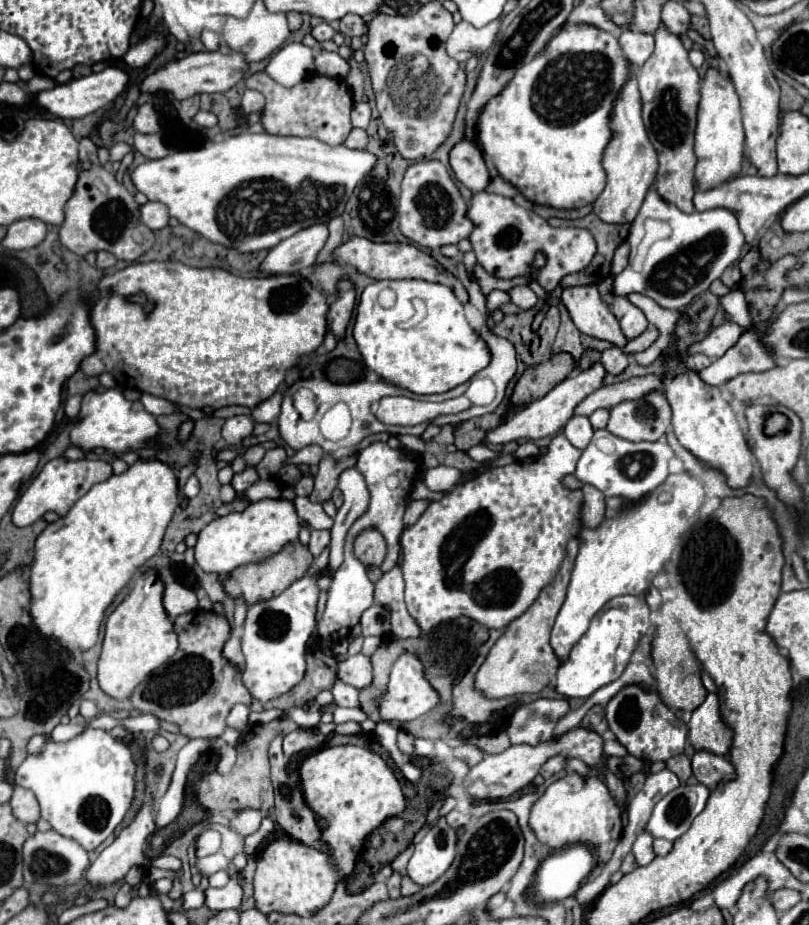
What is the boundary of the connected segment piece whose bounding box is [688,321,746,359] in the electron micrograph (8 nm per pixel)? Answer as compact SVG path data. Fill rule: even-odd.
M728 321L728 323L720 325L720 327L716 327L712 333L708 333L702 341L694 343L688 353L690 353L690 355L704 353L704 355L708 355L708 357L712 357L712 359L718 359L718 357L722 357L732 345L736 345L736 341L740 339L740 335L742 335L744 331L746 331L744 327L736 325L734 321Z

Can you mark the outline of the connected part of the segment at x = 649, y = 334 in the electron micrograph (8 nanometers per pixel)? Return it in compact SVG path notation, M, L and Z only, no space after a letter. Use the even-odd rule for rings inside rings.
M650 325L650 327L640 335L640 337L636 337L636 339L628 341L628 345L622 349L622 353L626 353L626 355L640 353L640 351L648 349L656 339L658 339L658 329L656 329L654 325Z

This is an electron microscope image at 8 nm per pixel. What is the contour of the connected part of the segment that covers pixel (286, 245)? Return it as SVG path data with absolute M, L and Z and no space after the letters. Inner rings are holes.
M312 225L272 247L260 265L262 273L298 273L314 265L328 237L326 225Z

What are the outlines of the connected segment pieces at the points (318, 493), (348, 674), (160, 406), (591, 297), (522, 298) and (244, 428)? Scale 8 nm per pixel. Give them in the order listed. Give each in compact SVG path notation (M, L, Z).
M324 457L318 465L318 473L314 475L314 491L310 495L310 501L314 503L324 503L332 497L332 491L338 485L340 473L344 469L350 469L356 465L356 457L344 457L344 459L332 459Z
M358 653L358 655L352 655L346 661L342 661L338 665L338 679L344 681L346 685L356 687L358 691L370 687L372 679L374 679L370 657L366 657L364 653Z
M142 395L140 397L140 401L142 401L142 405L144 405L144 409L148 411L148 413L152 413L152 415L162 415L162 413L172 413L174 411L174 405L172 403L168 403L166 399L160 399L160 397L154 397L154 395Z
M596 285L566 287L562 291L562 303L582 333L608 341L619 348L627 344L618 320L600 299Z
M518 285L518 287L512 287L508 291L510 299L514 305L518 305L520 309L530 309L536 305L536 293L528 287L528 285Z
M236 415L236 417L226 419L226 423L222 427L222 437L228 445L240 445L246 437L252 435L252 429L254 429L252 417Z

